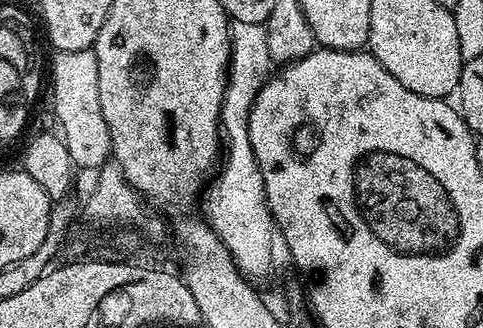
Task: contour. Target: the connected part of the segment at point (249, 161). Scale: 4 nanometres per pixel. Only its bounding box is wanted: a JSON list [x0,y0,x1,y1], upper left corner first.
[201,20,277,278]

